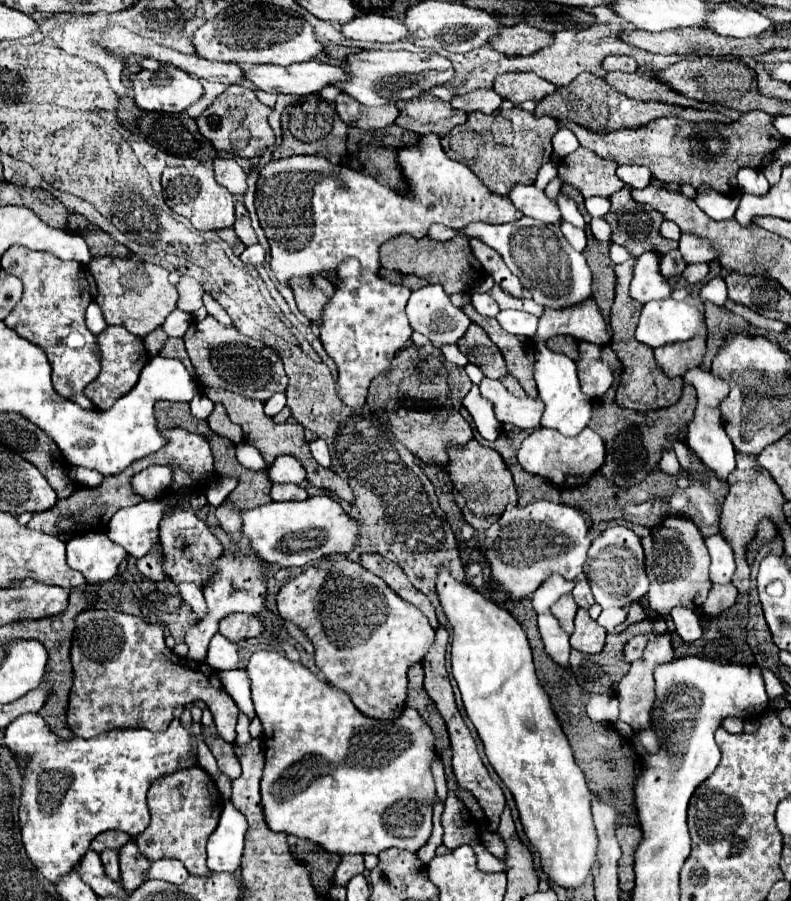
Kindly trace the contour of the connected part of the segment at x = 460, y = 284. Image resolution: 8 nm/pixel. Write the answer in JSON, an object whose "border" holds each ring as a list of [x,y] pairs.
{"border":[[[394,236],[388,242],[380,246],[380,264],[382,268],[388,270],[398,270],[402,274],[416,274],[430,284],[440,284],[446,294],[456,294],[456,292],[468,292],[468,286],[472,278],[482,276],[482,268],[478,260],[474,258],[468,238],[466,236],[456,236],[448,242],[438,242],[428,236],[416,240],[414,236]]]}

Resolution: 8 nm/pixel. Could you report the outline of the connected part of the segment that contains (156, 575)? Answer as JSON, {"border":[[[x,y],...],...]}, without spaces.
{"border":[[[148,554],[148,556],[144,556],[144,558],[138,560],[138,570],[140,570],[146,578],[150,578],[150,580],[154,580],[154,582],[166,580],[166,574],[164,574],[162,566],[164,566],[164,558],[160,558],[160,556],[156,556],[156,554]]]}

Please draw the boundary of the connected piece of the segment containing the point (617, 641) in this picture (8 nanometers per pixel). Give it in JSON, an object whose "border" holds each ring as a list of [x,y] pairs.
{"border":[[[642,620],[638,624],[632,624],[628,626],[624,632],[620,634],[608,634],[606,638],[606,646],[602,652],[598,654],[584,654],[584,652],[578,652],[578,650],[572,650],[570,652],[570,668],[578,680],[578,684],[590,692],[590,694],[606,694],[606,696],[616,696],[618,692],[618,682],[622,680],[622,676],[630,670],[630,664],[622,660],[622,648],[624,644],[634,638],[636,634],[650,634],[652,632],[652,620]]]}

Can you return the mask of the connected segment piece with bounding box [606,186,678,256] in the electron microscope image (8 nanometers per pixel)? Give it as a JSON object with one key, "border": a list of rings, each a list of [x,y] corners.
{"border":[[[624,186],[614,196],[610,196],[610,202],[612,202],[612,208],[606,214],[606,222],[612,226],[612,242],[628,248],[628,252],[632,256],[640,256],[642,252],[648,252],[648,250],[658,252],[658,254],[666,254],[666,252],[678,248],[678,242],[664,240],[664,236],[660,236],[660,224],[664,222],[664,216],[660,212],[656,212],[654,208],[650,208],[648,204],[634,202],[628,186]]]}

